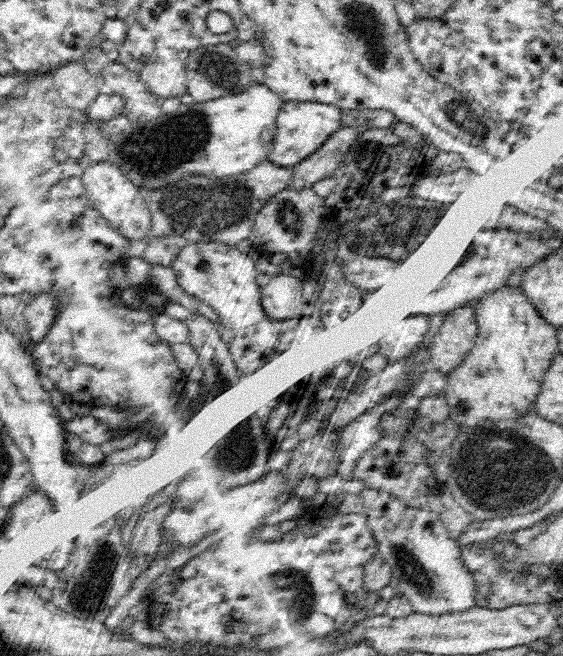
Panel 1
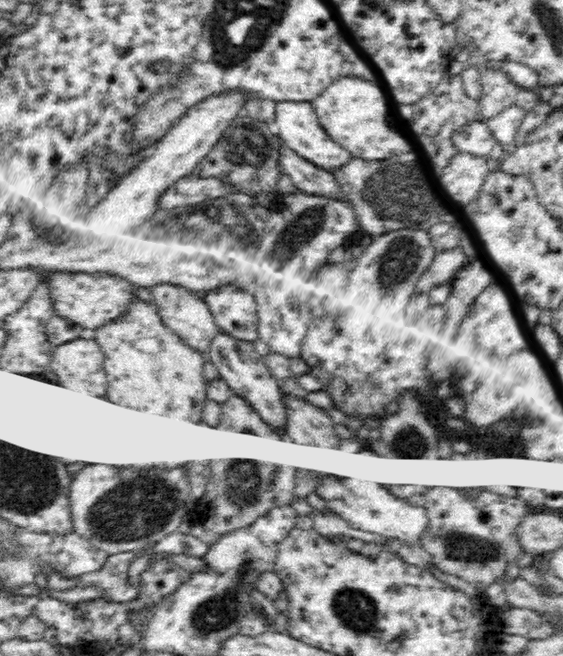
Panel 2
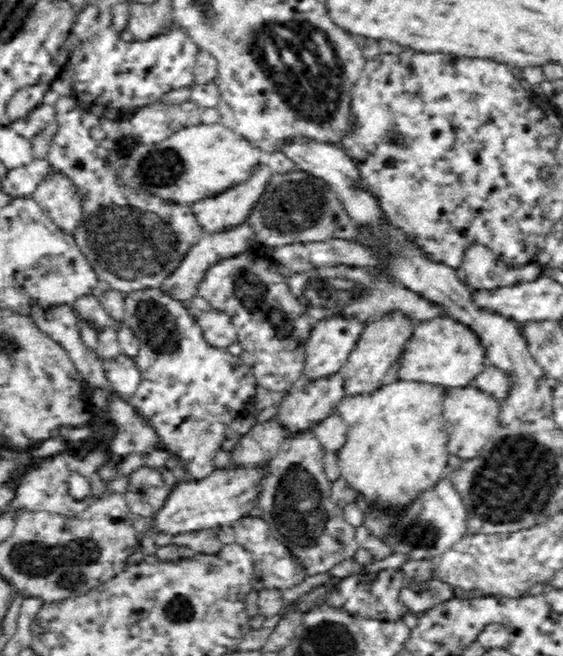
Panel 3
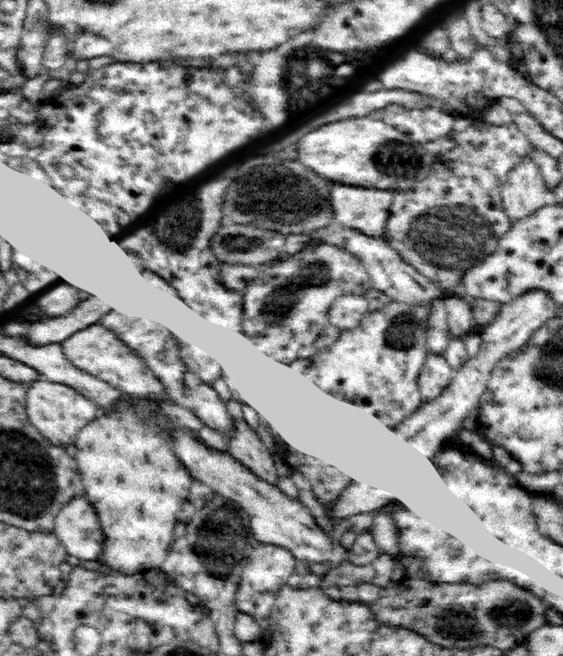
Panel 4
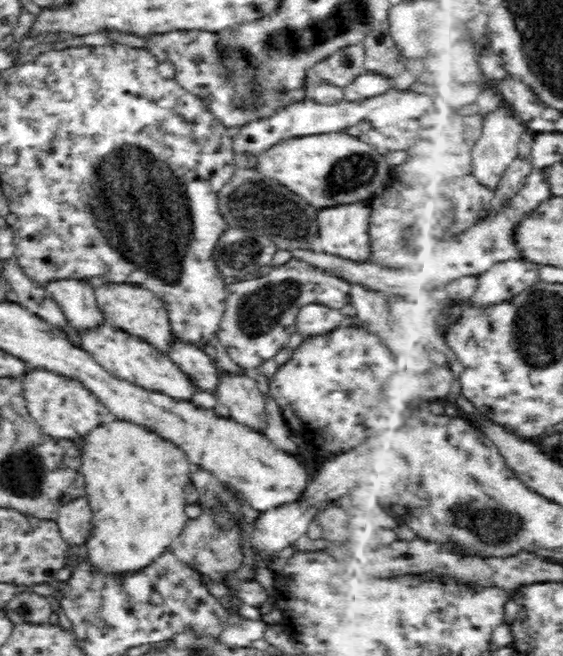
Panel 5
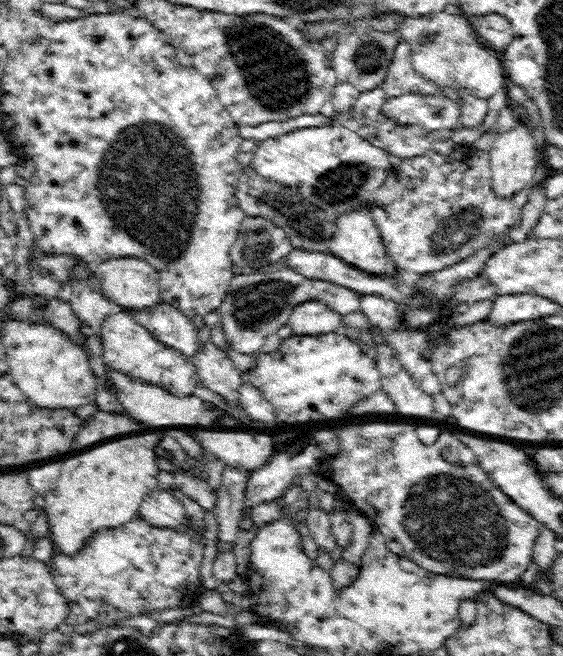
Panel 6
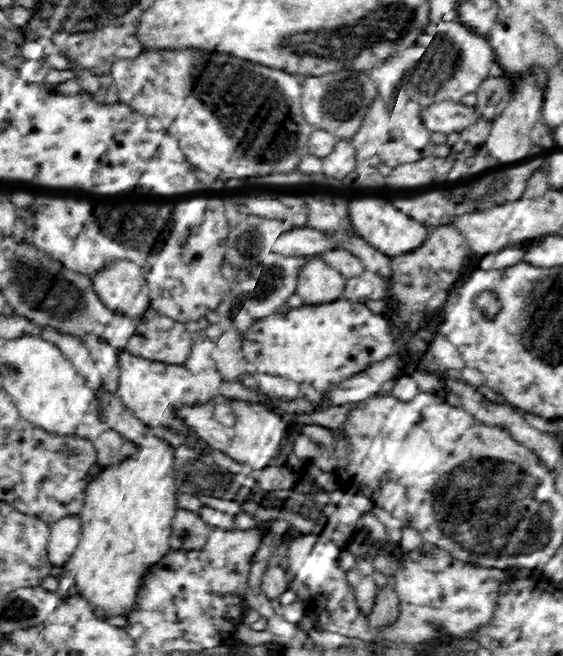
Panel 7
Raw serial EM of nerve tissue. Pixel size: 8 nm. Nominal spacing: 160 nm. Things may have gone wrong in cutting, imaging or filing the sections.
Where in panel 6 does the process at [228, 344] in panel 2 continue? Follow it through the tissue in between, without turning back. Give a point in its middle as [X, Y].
[168, 325]

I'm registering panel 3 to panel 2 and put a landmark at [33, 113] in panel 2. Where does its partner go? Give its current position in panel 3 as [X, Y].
[516, 175]

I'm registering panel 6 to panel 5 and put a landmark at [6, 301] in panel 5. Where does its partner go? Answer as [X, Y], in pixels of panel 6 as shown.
[6, 260]

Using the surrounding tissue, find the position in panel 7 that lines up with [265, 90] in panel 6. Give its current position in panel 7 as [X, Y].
[241, 130]

